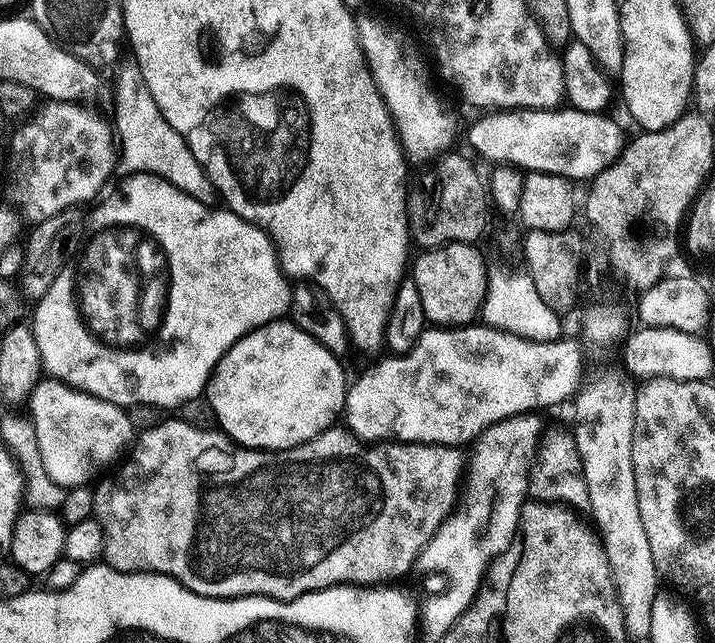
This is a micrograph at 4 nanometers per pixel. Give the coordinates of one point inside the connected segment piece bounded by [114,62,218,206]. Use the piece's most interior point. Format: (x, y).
(147, 143)

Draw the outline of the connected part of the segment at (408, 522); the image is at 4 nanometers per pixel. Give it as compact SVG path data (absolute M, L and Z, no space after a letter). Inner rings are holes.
M164 418L153 428L145 428L135 437L126 459L115 469L116 476L105 475L95 485L94 516L104 528L102 560L119 572L157 572L169 576L194 594L217 596L219 600L231 600L237 596L268 596L271 600L293 600L307 592L332 588L336 584L380 586L385 582L395 581L392 580L395 576L404 576L414 568L419 561L420 551L452 515L466 476L464 452L463 447L450 444L380 442L375 446L361 446L350 432L340 426L327 428L322 434L298 446L287 448L284 452L262 452L259 448L242 448L232 443L219 430L190 426L179 418Z

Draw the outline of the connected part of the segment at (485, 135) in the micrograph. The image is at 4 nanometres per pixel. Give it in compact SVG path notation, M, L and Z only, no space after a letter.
M524 108L494 110L481 116L484 117L471 126L468 142L490 164L509 164L524 172L558 174L570 182L591 181L619 158L626 144L621 128L603 113L582 112L573 108Z

